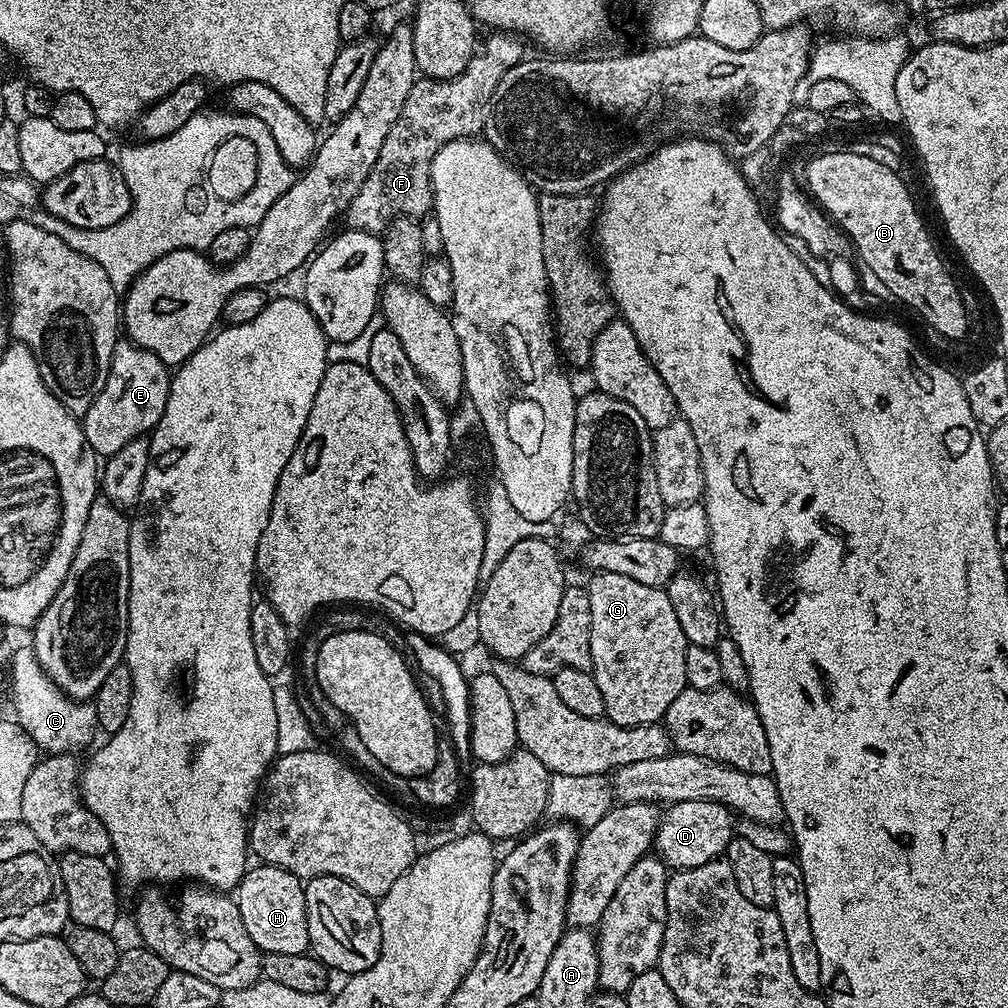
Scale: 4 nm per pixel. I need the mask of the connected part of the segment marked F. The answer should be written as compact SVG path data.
M499 30L483 37L476 53L470 58L466 70L449 80L417 79L406 94L406 106L398 114L398 122L390 126L382 154L374 162L374 170L362 182L362 190L354 194L346 213L349 229L383 233L392 220L399 216L424 218L433 211L432 163L434 154L455 140L467 140L481 135L486 126L486 114L502 74L525 59L525 41L519 35Z

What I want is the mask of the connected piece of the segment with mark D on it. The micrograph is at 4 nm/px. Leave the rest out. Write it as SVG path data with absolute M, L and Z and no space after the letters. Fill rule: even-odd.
M715 800L669 804L660 817L660 825L656 831L655 855L672 870L702 866L723 857L734 835L732 819L734 816L730 809L724 804L717 804Z

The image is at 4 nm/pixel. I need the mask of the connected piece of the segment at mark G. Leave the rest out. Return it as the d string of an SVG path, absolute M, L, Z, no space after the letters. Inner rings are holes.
M596 572L593 580L586 584L586 591L590 598L590 658L592 659L591 674L598 682L598 690L602 690L602 702L604 703L604 716L613 720L623 728L633 728L643 724L655 724L663 721L666 710L674 698L683 688L688 687L686 678L686 650L689 643L686 634L682 634L682 625L678 617L674 615L674 606L670 606L670 598L664 588L654 586L642 586L642 582L634 582L634 578L626 578L626 574L614 574L613 572Z

